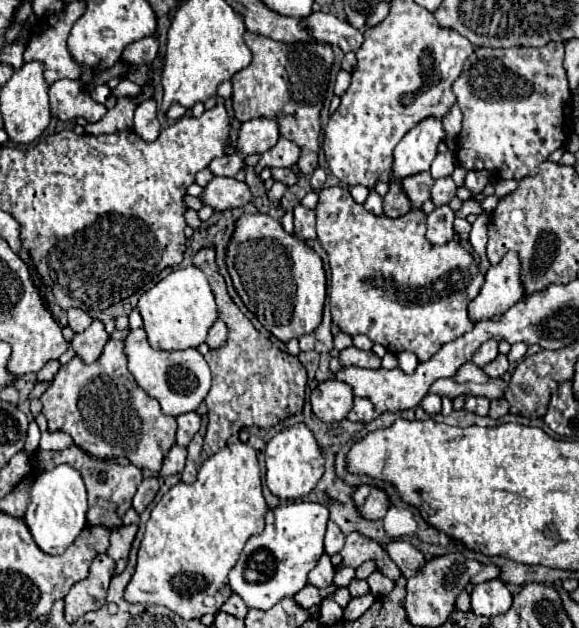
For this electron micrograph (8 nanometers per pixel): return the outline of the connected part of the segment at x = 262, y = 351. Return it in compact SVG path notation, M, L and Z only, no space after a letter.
M201 249L193 265L199 267L213 289L219 317L225 321L229 329L229 339L223 347L211 349L205 359L213 373L211 391L205 397L205 405L209 409L209 423L205 433L205 443L201 451L201 459L209 459L217 453L217 431L221 425L229 427L231 433L243 427L275 427L285 417L301 413L305 405L305 385L307 385L307 371L299 363L297 357L287 355L277 345L273 345L263 333L259 333L253 323L237 309L237 305L231 301L223 277L217 273L215 265L215 251L213 249Z

